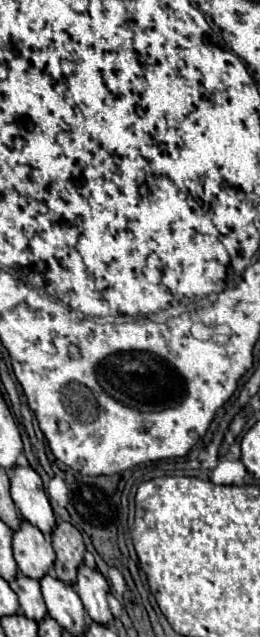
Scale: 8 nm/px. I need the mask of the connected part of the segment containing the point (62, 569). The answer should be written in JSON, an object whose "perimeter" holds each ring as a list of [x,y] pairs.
{"perimeter":[[[59,520],[57,522],[57,532],[53,532],[53,548],[57,554],[55,560],[55,578],[75,586],[77,582],[77,568],[83,562],[83,554],[85,554],[85,544],[81,538],[81,532],[71,526],[69,522]]]}

